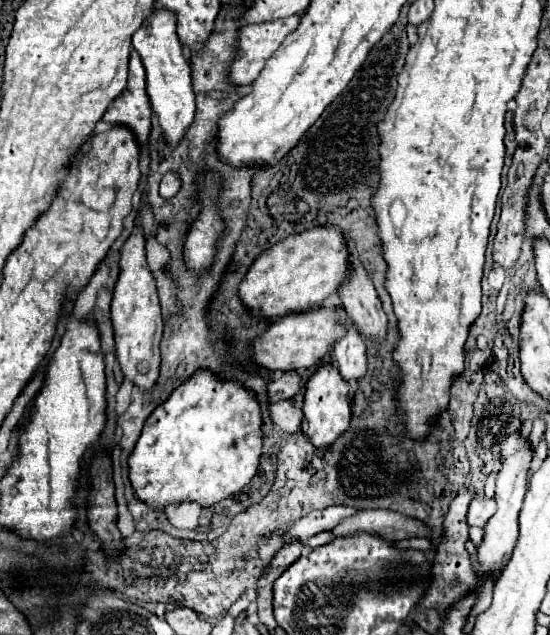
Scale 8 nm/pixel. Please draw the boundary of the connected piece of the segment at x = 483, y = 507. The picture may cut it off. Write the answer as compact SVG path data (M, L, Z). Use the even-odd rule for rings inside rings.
M474 498L468 508L468 524L470 526L486 526L490 516L494 516L496 498Z

